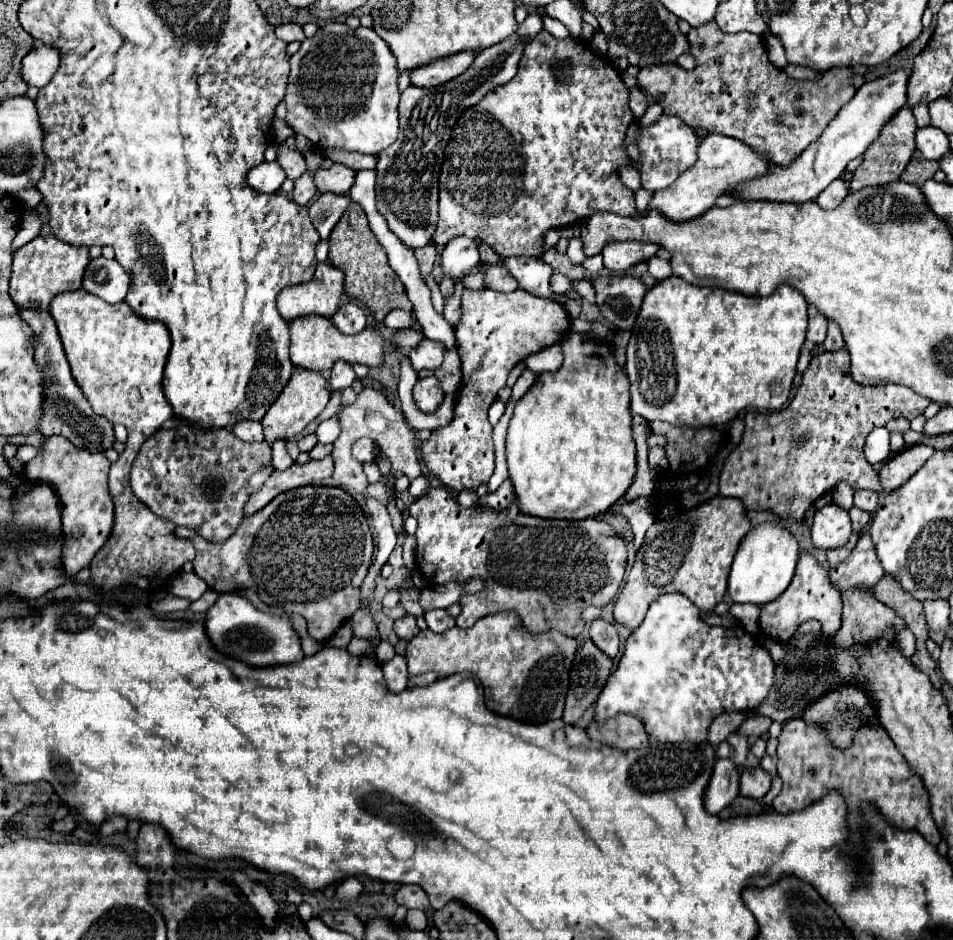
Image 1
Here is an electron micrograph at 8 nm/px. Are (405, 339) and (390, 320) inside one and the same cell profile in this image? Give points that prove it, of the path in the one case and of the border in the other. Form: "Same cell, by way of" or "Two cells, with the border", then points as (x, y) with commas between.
Two cells, with the border (397, 331), (405, 328), (412, 328), (418, 330), (419, 332), (422, 332)

